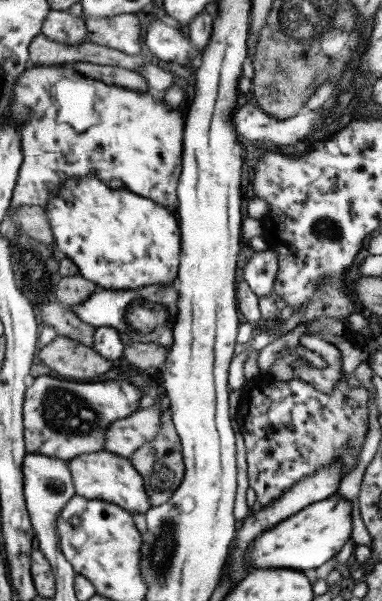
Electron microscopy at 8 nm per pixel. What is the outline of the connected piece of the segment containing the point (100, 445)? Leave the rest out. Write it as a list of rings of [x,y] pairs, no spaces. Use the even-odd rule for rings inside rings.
[[[40,375],[25,392],[25,450],[27,453],[58,457],[65,462],[80,454],[100,451],[104,449],[108,425],[138,410],[143,395],[141,388],[126,380],[77,382]]]

